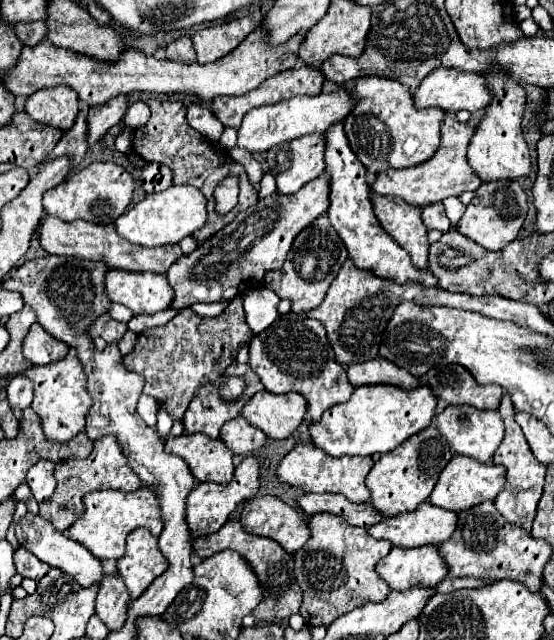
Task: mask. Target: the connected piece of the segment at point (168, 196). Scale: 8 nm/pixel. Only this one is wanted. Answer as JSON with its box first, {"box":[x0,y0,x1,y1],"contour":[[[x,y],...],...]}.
{"box":[115,185,207,247],"contour":[[[171,185],[163,193],[147,195],[143,201],[133,205],[129,211],[125,211],[121,217],[117,217],[115,231],[125,237],[133,245],[143,247],[161,247],[179,243],[183,237],[191,235],[193,231],[201,229],[207,219],[207,199],[197,191],[193,185]]]}

